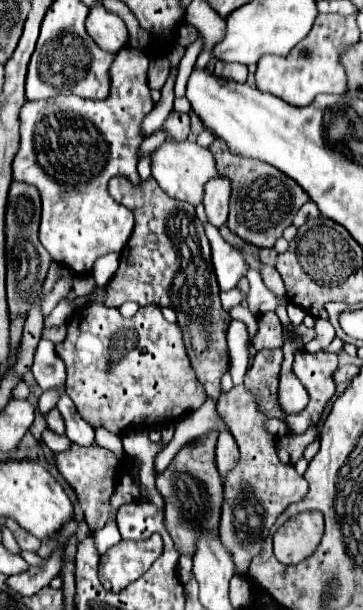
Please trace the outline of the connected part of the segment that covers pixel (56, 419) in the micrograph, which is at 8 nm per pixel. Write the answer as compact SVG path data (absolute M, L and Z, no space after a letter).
M52 409L52 411L46 413L46 423L48 423L48 427L50 427L52 431L64 433L64 419L62 419L62 415L58 413L58 409Z

